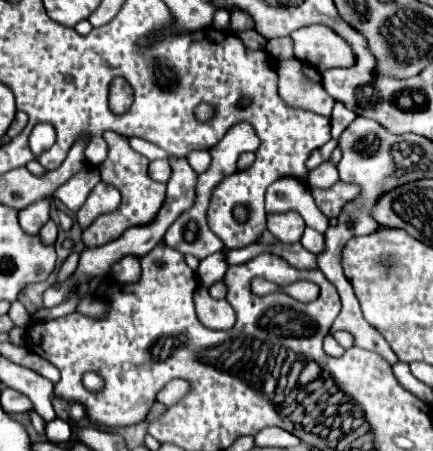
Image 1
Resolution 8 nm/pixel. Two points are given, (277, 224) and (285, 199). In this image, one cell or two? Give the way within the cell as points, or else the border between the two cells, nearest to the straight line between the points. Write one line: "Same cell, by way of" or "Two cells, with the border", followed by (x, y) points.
Two cells, with the border (267, 216), (270, 214), (285, 214), (289, 211), (296, 211), (300, 216), (302, 216), (307, 227)

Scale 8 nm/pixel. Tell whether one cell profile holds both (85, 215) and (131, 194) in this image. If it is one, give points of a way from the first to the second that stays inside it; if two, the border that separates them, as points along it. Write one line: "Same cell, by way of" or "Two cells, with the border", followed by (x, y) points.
Two cells, with the border (83, 231), (98, 216), (110, 213), (120, 205), (121, 194), (118, 192), (118, 189), (114, 188), (114, 185), (101, 181)

